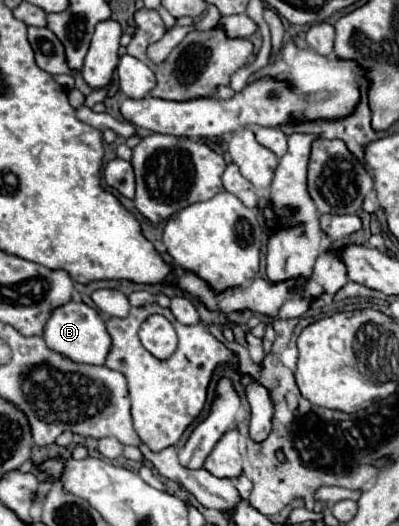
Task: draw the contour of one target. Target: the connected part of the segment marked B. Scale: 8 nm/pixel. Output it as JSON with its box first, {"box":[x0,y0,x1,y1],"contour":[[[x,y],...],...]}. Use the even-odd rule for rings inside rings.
{"box":[43,301,111,365],"contour":[[[73,301],[57,307],[51,313],[51,317],[45,325],[43,339],[49,349],[65,355],[67,359],[71,359],[75,363],[87,363],[87,365],[103,365],[107,359],[107,353],[111,349],[111,337],[107,333],[105,321],[99,315],[99,311],[91,309],[85,303],[73,303]]]}

